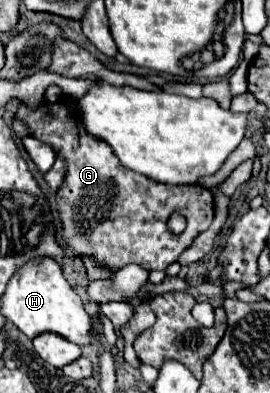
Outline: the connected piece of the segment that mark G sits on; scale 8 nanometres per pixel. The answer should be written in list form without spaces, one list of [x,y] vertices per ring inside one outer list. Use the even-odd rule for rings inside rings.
[[[60,99],[56,105],[40,105],[38,109],[28,109],[24,103],[20,105],[18,119],[26,121],[30,135],[36,139],[48,143],[54,147],[54,151],[66,159],[68,163],[68,175],[64,179],[62,189],[56,193],[58,199],[58,211],[64,223],[64,239],[70,251],[78,255],[92,255],[96,261],[108,265],[110,269],[122,269],[128,263],[138,263],[148,271],[160,269],[164,271],[170,263],[178,259],[178,255],[192,245],[192,241],[210,227],[214,217],[214,197],[212,191],[208,191],[202,185],[166,185],[152,181],[132,169],[126,169],[118,157],[112,153],[108,143],[102,143],[100,139],[86,133],[82,127],[82,121],[78,117],[78,111],[74,109],[74,101]],[[178,211],[186,217],[188,227],[182,235],[172,235],[168,231],[168,217]]]

